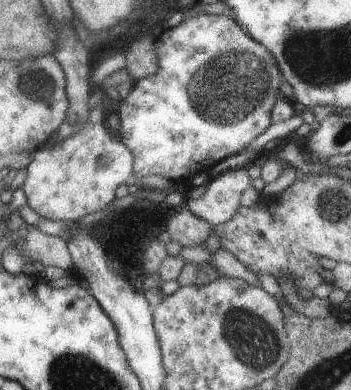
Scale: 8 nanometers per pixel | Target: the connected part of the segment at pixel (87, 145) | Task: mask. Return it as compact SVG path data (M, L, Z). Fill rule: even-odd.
M101 104L90 108L83 126L73 136L46 145L33 153L26 167L26 178L20 187L27 206L43 219L78 221L85 215L100 211L115 200L114 191L134 179L132 153L108 135Z

